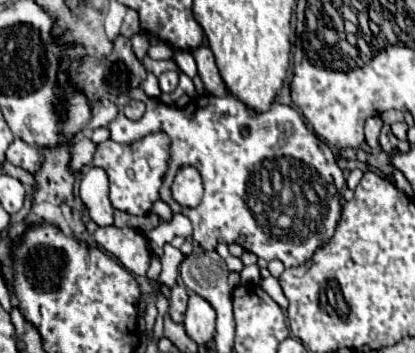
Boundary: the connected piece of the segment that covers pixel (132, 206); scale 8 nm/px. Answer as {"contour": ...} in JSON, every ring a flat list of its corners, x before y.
{"contour":[[164,131,142,137,138,143,114,143,104,141,96,145,90,167,102,167,110,179,110,201,114,209,122,209,134,215,146,215,160,199,162,179,170,161,170,137]]}

